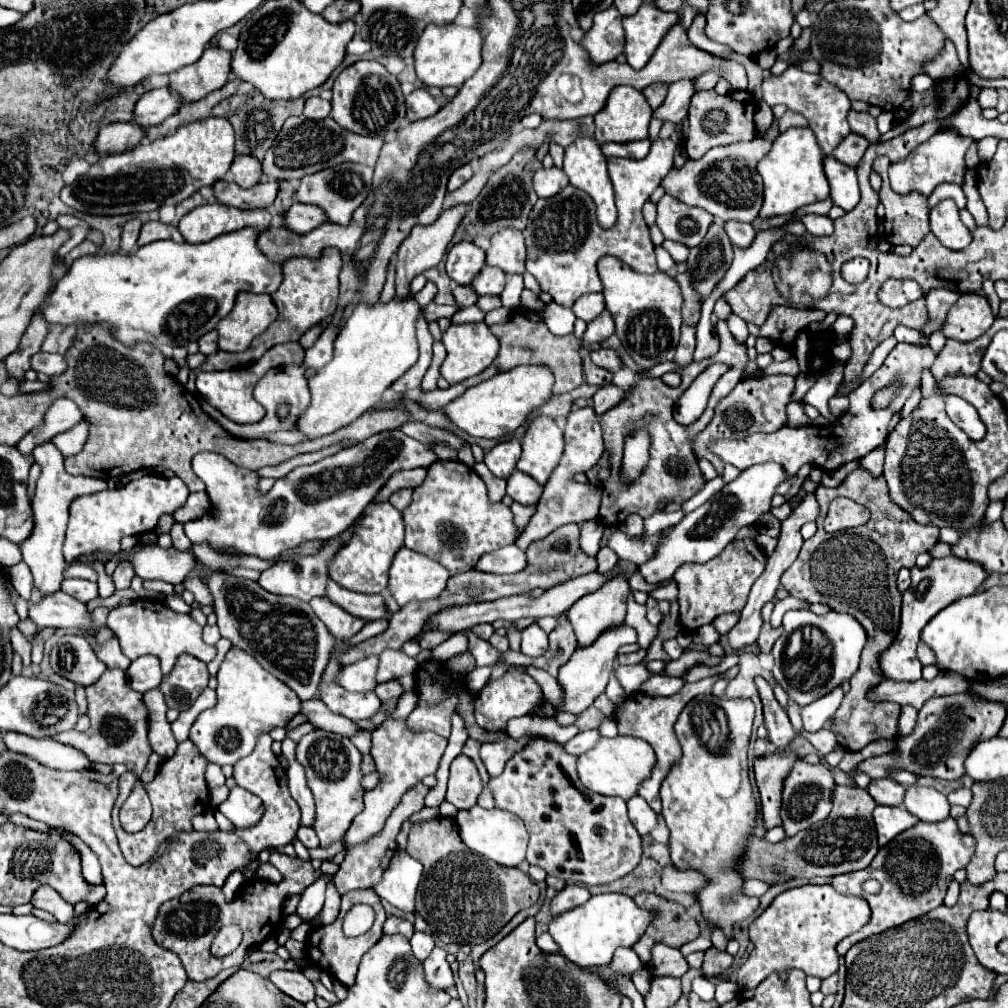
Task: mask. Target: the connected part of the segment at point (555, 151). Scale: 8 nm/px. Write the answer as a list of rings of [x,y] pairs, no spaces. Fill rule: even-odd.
[[[549,133],[549,155],[553,157],[557,169],[563,167],[563,153],[565,153],[565,149],[563,149],[561,145],[557,145],[557,143],[553,141],[553,133]]]

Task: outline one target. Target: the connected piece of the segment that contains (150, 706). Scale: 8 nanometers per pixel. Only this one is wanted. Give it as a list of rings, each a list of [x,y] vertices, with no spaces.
[[[151,689],[143,693],[143,703],[147,707],[147,731],[149,731],[149,745],[151,749],[163,757],[169,759],[175,753],[177,741],[171,733],[171,725],[165,719],[167,705],[163,703],[163,695],[159,689]]]

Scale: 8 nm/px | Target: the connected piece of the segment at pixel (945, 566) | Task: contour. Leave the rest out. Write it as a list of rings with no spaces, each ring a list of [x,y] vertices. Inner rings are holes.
[[[955,555],[943,557],[943,559],[931,559],[931,563],[923,569],[913,567],[911,569],[911,585],[903,593],[899,631],[897,631],[895,639],[891,641],[891,645],[885,651],[881,651],[881,655],[879,655],[879,667],[881,667],[883,677],[893,679],[893,681],[921,679],[923,665],[919,663],[917,653],[915,653],[921,629],[933,615],[937,615],[949,603],[957,601],[959,597],[973,595],[977,591],[977,587],[985,581],[985,577],[987,577],[987,571],[983,571],[983,567],[979,567],[977,563],[967,563]]]

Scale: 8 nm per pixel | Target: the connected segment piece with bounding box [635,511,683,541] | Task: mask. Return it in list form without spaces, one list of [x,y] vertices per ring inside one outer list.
[[[657,511],[655,515],[651,515],[651,517],[645,521],[645,529],[643,529],[643,533],[637,535],[635,539],[643,541],[643,539],[647,539],[647,537],[659,533],[659,531],[665,529],[665,527],[677,525],[681,519],[683,519],[683,513],[681,513],[681,511],[669,511],[669,513],[665,513],[665,511]]]

